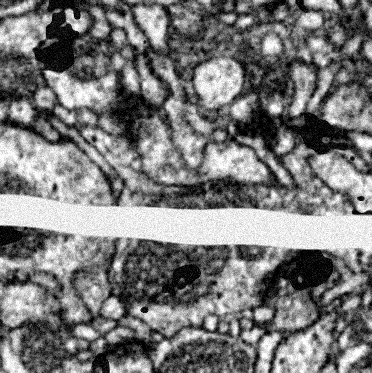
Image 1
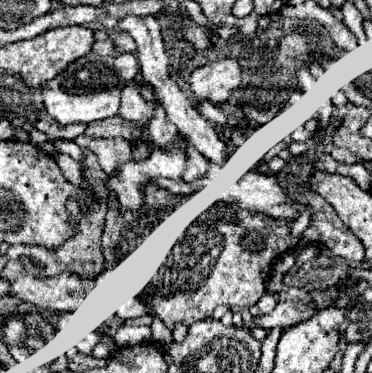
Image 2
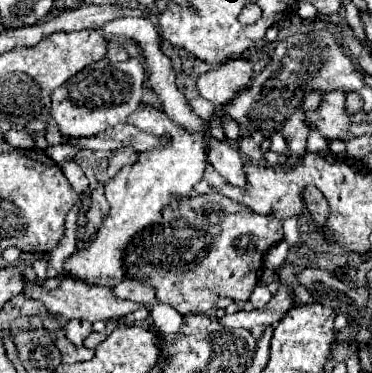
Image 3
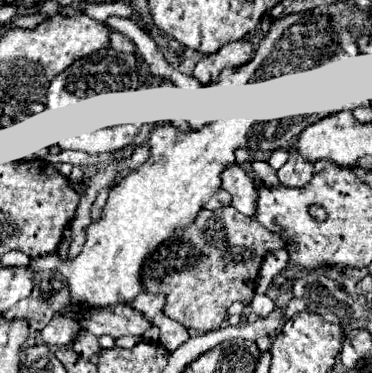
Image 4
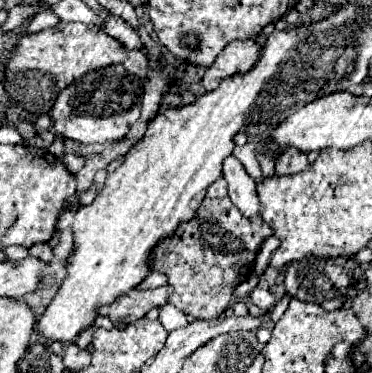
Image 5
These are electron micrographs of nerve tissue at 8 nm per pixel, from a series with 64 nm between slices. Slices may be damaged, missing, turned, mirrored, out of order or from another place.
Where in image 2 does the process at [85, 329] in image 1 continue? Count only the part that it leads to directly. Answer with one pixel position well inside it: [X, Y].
[125, 336]

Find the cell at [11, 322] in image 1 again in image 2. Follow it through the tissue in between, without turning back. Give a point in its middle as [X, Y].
[62, 292]

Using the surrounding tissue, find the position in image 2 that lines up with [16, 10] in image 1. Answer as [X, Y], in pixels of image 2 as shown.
[12, 32]

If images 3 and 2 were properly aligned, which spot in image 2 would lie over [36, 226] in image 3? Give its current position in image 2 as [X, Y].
[28, 216]

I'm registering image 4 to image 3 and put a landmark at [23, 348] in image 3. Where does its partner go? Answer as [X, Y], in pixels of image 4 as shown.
[25, 355]

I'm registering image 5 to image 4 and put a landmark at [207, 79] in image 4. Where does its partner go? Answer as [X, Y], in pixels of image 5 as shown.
[211, 92]

